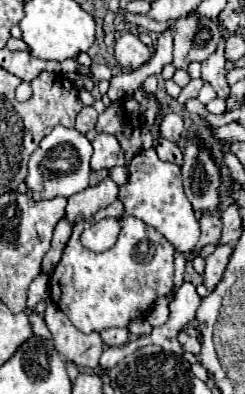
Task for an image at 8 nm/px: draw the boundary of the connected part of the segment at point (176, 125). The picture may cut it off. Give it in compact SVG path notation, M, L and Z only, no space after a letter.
M166 114L160 122L160 134L170 140L170 142L178 142L184 134L184 124L182 118L178 114Z

